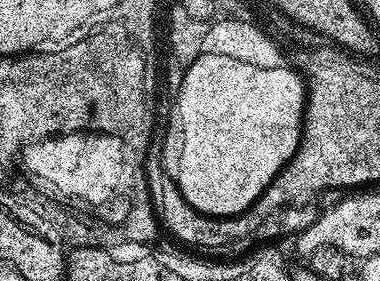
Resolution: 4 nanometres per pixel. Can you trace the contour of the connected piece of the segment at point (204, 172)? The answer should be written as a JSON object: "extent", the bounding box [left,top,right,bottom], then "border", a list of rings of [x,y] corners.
{"extent":[177,54,305,216],"border":[[[202,54],[187,72],[182,73],[179,84],[179,128],[183,131],[183,149],[179,152],[179,172],[177,183],[186,198],[198,212],[206,216],[236,216],[245,211],[252,202],[260,196],[271,184],[271,179],[284,168],[289,158],[297,150],[299,138],[303,135],[303,110],[305,107],[305,80],[294,67],[286,66],[277,69],[262,69],[251,66],[248,62],[241,62],[235,58],[222,57],[218,54]]]}

